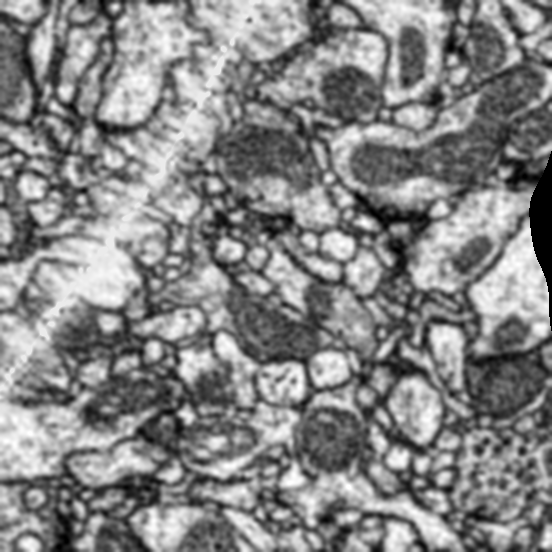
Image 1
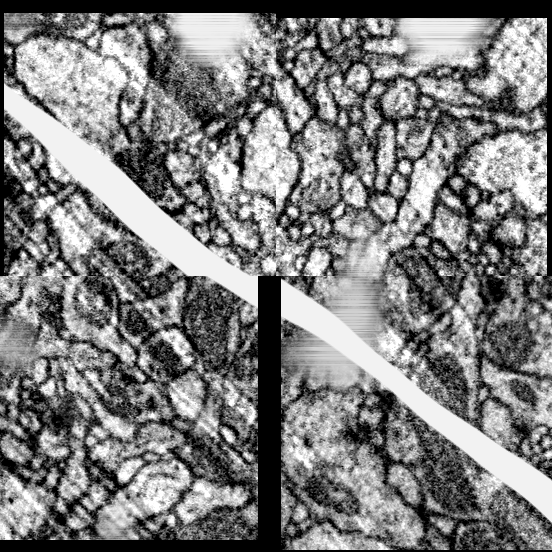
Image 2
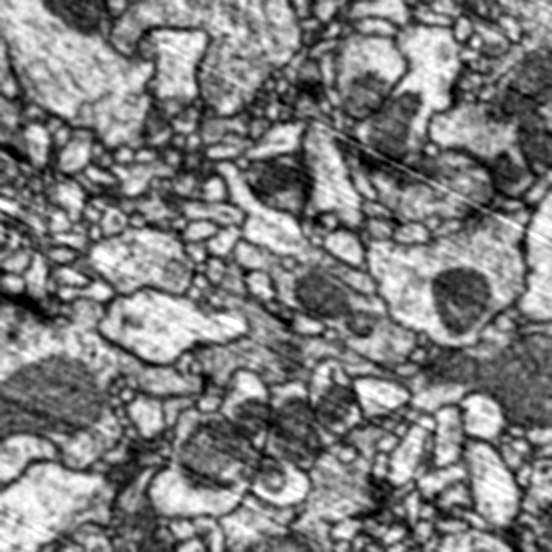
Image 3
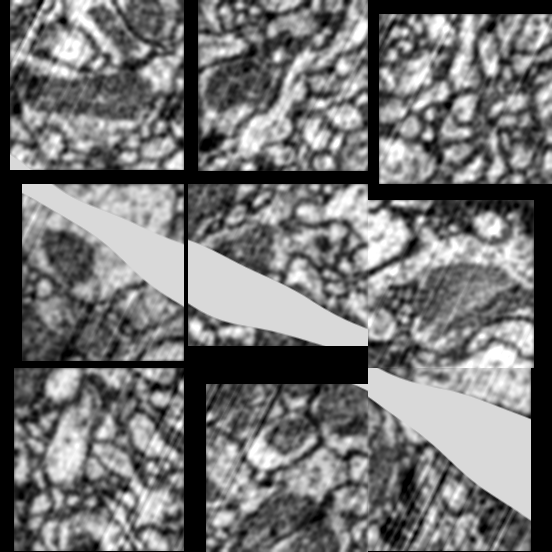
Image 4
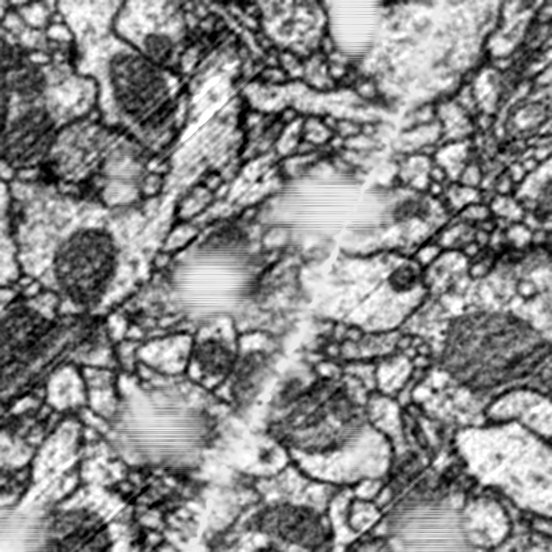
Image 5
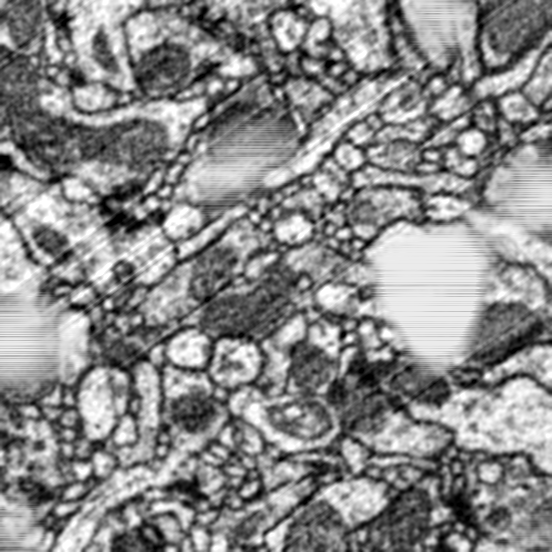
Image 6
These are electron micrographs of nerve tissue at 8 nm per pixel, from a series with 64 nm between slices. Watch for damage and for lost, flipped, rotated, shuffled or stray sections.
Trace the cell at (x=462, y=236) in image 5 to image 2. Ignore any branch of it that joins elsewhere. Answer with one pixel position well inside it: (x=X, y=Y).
(x=307, y=63)

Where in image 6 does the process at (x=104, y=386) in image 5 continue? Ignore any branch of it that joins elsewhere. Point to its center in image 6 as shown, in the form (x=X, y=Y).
(x=125, y=434)

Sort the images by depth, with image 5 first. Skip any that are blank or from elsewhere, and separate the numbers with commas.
5, 3, 4, 2, 6, 1

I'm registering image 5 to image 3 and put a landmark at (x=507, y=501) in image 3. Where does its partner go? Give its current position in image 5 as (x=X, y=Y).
(x=48, y=466)

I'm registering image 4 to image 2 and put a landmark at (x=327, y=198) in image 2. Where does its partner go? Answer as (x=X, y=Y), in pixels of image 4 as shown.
(x=350, y=150)

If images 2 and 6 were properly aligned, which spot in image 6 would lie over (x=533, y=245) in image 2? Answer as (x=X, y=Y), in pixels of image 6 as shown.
(x=271, y=7)

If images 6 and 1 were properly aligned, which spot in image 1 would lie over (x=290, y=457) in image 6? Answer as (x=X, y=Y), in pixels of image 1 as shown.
(x=233, y=480)

